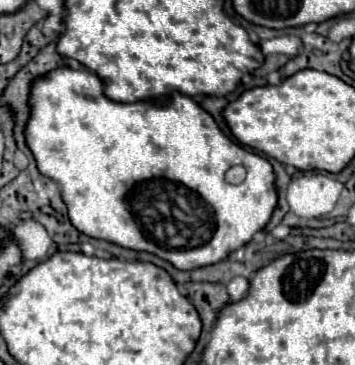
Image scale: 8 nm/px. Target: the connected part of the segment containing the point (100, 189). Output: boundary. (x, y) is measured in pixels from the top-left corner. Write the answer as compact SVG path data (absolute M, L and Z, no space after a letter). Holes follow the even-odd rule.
M62 67L34 81L30 105L32 115L26 127L26 143L42 175L58 183L72 225L88 237L106 239L134 251L154 253L160 259L170 261L176 269L188 271L226 261L232 251L244 247L268 225L274 207L278 205L272 165L264 157L246 151L226 137L206 109L178 91L172 95L172 101L164 105L150 101L118 103L104 95L102 81L94 73ZM234 165L244 165L248 171L242 185L230 185L224 179L224 173ZM174 183L184 185L210 205L214 223L192 221L192 225L184 225L180 221L174 223L164 215L156 205L156 195L168 195L168 187Z

